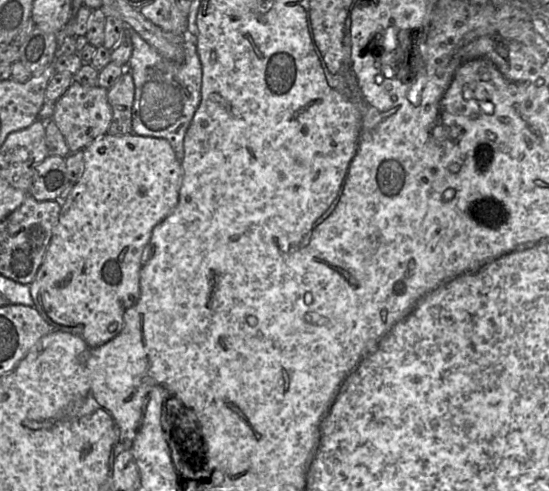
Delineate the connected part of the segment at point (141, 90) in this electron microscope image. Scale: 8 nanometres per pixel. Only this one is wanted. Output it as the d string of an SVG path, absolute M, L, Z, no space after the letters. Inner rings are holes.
M131 30L132 54L125 71L129 71L134 82L132 106L132 133L166 139L172 146L176 158L184 158L184 138L201 100L202 63L198 52L198 37L183 34L184 59L175 62L162 56L137 32Z

